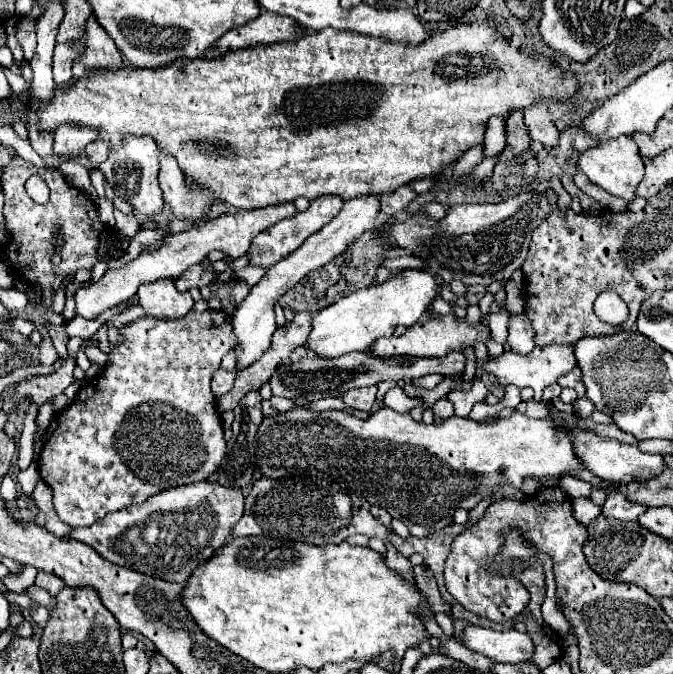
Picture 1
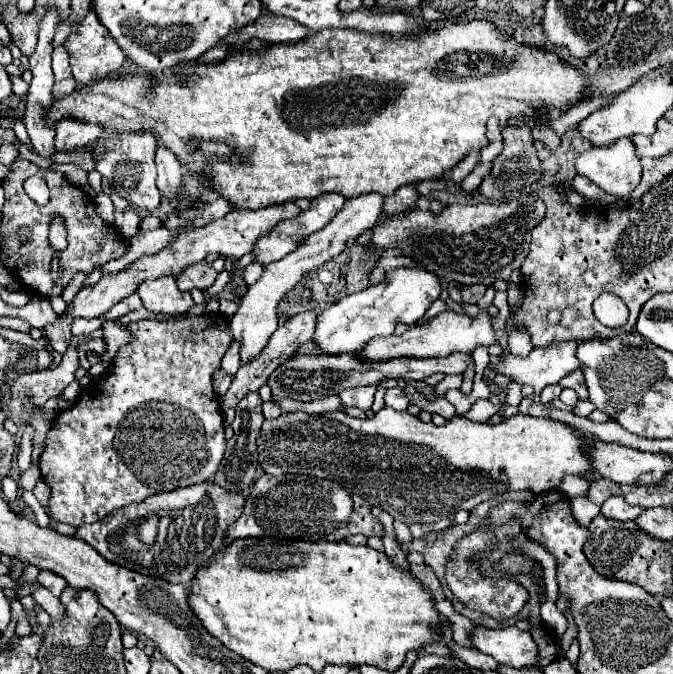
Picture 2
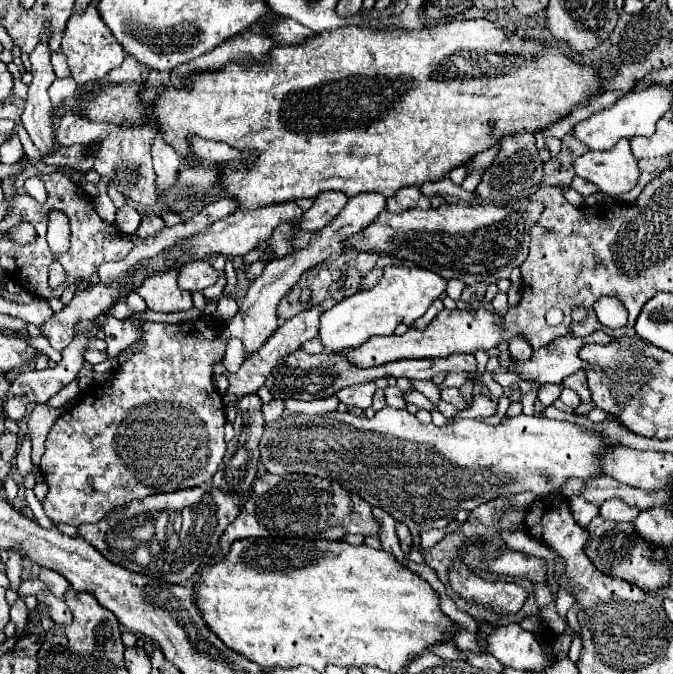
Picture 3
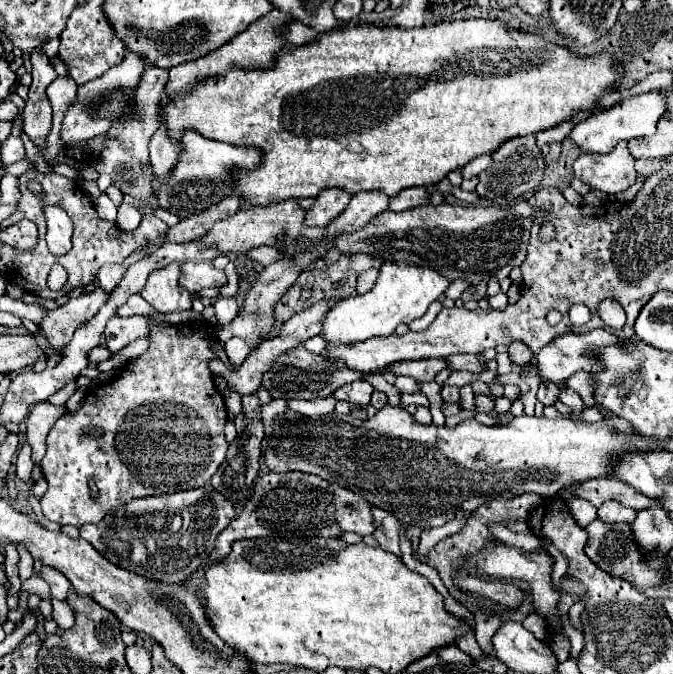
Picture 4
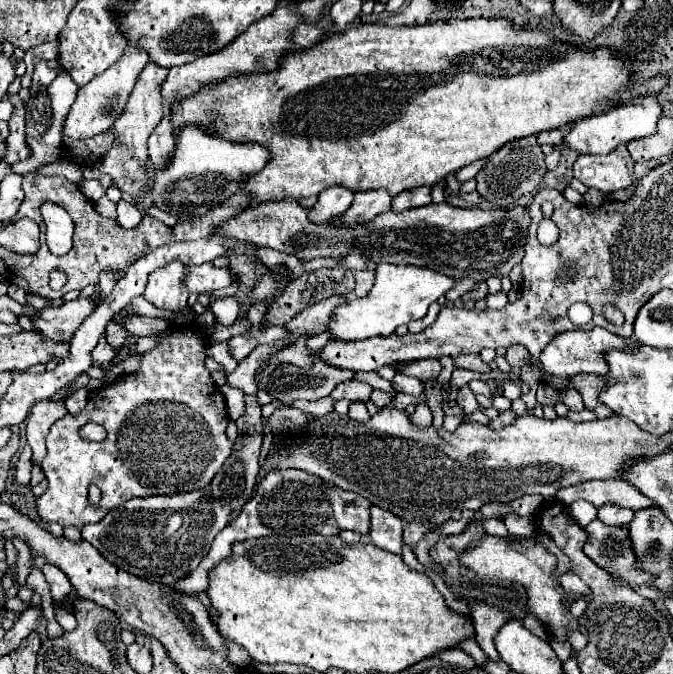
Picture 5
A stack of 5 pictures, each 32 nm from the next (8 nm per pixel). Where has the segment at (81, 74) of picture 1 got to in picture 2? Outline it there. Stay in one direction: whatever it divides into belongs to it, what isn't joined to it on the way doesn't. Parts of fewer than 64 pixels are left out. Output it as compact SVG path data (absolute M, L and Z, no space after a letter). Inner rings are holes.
M90 10L88 16L76 24L72 24L74 34L70 34L70 38L64 42L64 46L70 52L70 66L72 66L72 74L74 80L78 84L88 84L90 80L98 78L98 76L106 76L110 72L116 72L122 64L124 64L124 52L120 52L120 48L116 48L116 42L112 40L112 36L108 36L108 30L100 24L98 16Z

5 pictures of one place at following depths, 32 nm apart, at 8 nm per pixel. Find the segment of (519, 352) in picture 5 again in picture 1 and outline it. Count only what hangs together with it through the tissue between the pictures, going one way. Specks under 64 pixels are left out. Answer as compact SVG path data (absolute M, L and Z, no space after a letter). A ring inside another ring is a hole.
M518 314L518 316L510 316L510 336L508 336L508 344L514 352L518 354L528 354L532 352L534 344L534 330L530 326L530 322L526 320L526 316Z

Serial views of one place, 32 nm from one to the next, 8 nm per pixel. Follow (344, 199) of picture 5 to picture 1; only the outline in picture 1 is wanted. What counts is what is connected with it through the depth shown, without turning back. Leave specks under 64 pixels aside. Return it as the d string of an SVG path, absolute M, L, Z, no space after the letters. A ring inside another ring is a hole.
M322 196L322 198L312 200L312 202L310 202L310 208L308 208L306 212L300 212L300 214L296 214L296 216L292 216L292 218L280 220L280 222L276 222L274 226L266 228L266 230L260 232L260 234L252 240L252 244L250 244L250 248L248 248L248 252L246 252L248 264L260 266L260 268L270 268L272 264L284 260L284 258L286 258L290 252L294 252L310 234L314 234L314 232L318 232L322 226L326 226L326 224L340 212L342 204L344 204L344 202L342 202L338 196Z

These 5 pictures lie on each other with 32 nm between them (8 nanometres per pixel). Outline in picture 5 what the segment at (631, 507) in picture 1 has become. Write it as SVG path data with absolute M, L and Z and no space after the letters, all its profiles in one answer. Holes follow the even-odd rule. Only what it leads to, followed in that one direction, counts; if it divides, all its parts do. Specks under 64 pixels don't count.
M604 504L602 508L598 508L598 518L604 522L604 524L630 524L632 518L634 518L634 512L628 510L628 508L622 508L618 504Z

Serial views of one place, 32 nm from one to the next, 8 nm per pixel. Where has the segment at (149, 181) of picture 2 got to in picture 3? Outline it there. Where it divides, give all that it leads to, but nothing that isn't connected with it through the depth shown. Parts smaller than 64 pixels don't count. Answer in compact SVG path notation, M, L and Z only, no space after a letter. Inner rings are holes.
M148 122L148 124L142 124L140 128L110 128L110 134L102 140L100 144L100 150L94 158L94 170L100 174L100 176L108 176L110 182L118 188L118 192L124 196L124 198L130 198L134 200L136 204L140 206L154 206L158 202L158 190L156 190L156 172L152 168L152 144L154 144L154 138L156 138L156 124Z

